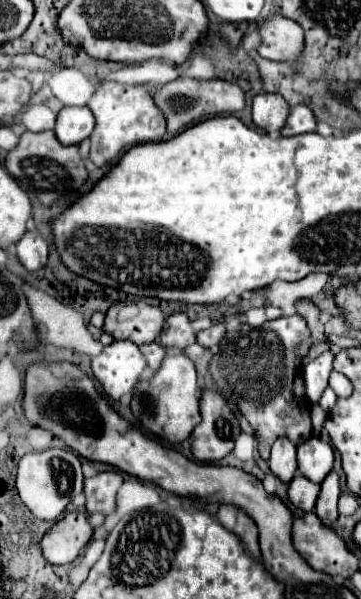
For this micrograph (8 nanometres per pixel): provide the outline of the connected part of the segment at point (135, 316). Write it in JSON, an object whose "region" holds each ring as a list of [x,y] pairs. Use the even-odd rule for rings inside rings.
{"region":[[[114,303],[104,321],[104,331],[114,339],[130,339],[136,345],[152,343],[164,327],[164,313],[160,307],[146,303]]]}

